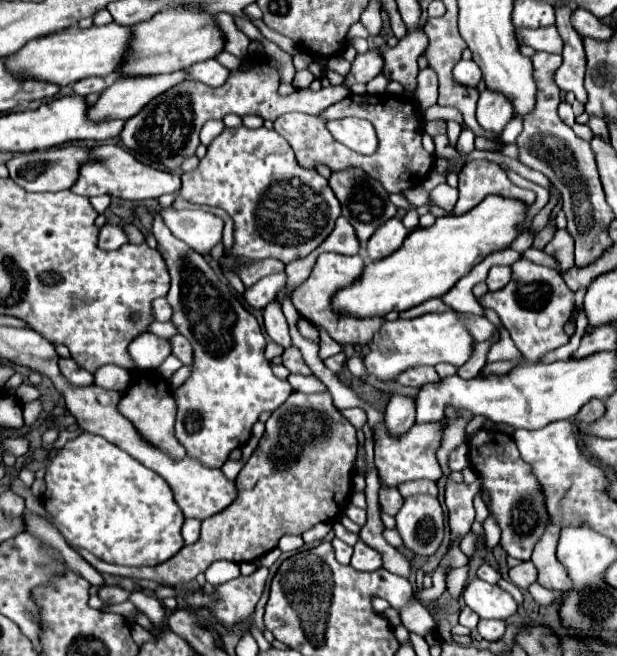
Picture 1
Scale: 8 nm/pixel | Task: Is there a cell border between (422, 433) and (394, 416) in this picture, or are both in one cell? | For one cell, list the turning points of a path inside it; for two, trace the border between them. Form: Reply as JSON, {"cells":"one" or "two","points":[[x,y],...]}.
{"cells":"two","points":[[383,423],[391,437],[402,437],[415,423]]}

